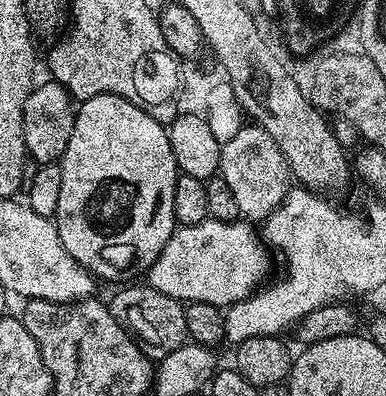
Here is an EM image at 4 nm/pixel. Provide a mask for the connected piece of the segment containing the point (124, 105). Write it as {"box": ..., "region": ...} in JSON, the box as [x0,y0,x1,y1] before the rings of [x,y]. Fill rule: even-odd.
{"box":[54,95,178,284],"region":[[[117,95],[90,97],[76,107],[74,133],[70,133],[70,145],[66,145],[66,153],[59,165],[62,169],[62,190],[58,197],[58,209],[54,216],[54,222],[58,229],[58,237],[62,237],[62,245],[66,245],[66,253],[70,253],[70,257],[74,257],[74,261],[78,261],[78,265],[85,267],[91,275],[95,275],[100,281],[109,279],[110,282],[119,284],[121,281],[135,280],[132,279],[135,275],[143,276],[148,268],[154,265],[158,253],[162,253],[166,241],[170,241],[170,237],[176,232],[178,226],[174,217],[174,185],[178,172],[174,153],[170,149],[167,126],[154,121],[154,117],[150,117],[150,113],[138,109],[138,105]]]}

